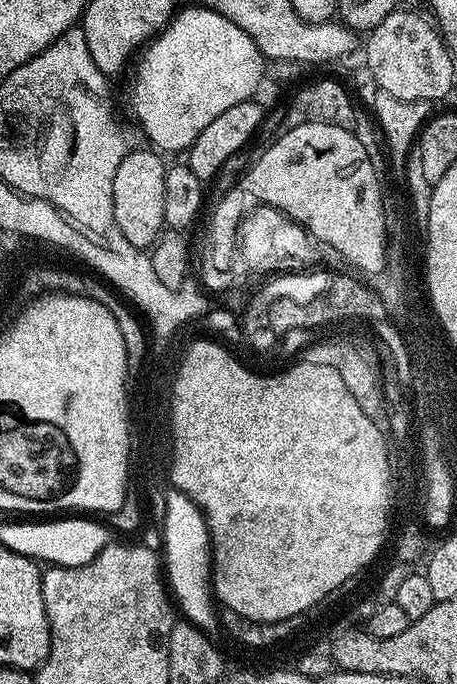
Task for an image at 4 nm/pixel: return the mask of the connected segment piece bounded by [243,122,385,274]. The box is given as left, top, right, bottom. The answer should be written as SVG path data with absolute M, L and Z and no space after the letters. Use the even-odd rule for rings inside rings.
M306 122L302 126L288 128L253 162L252 169L247 169L243 175L248 184L252 184L252 192L256 192L256 196L264 196L264 200L272 200L272 204L288 208L288 216L294 218L297 225L306 222L316 231L316 236L330 238L331 244L338 245L340 252L357 262L357 269L361 273L369 274L372 269L380 268L380 200L385 193L380 188L381 177L371 165L355 131L342 126L330 126L326 122Z

